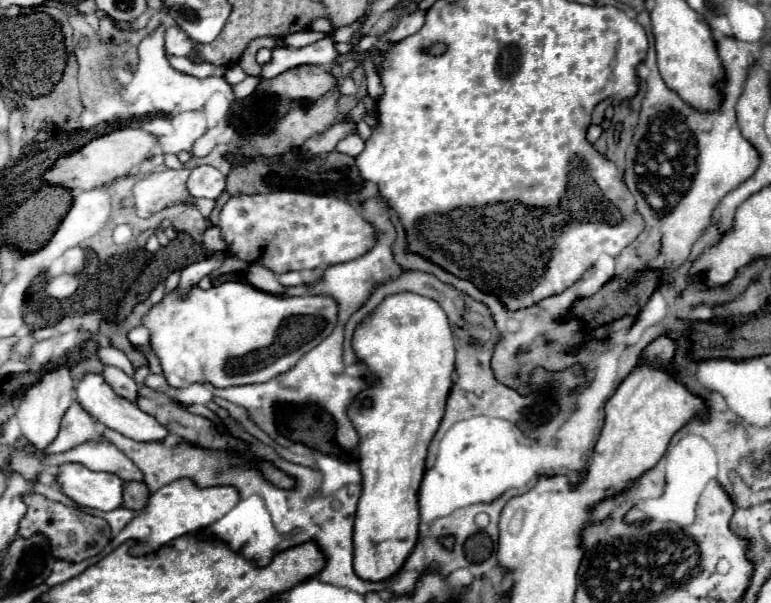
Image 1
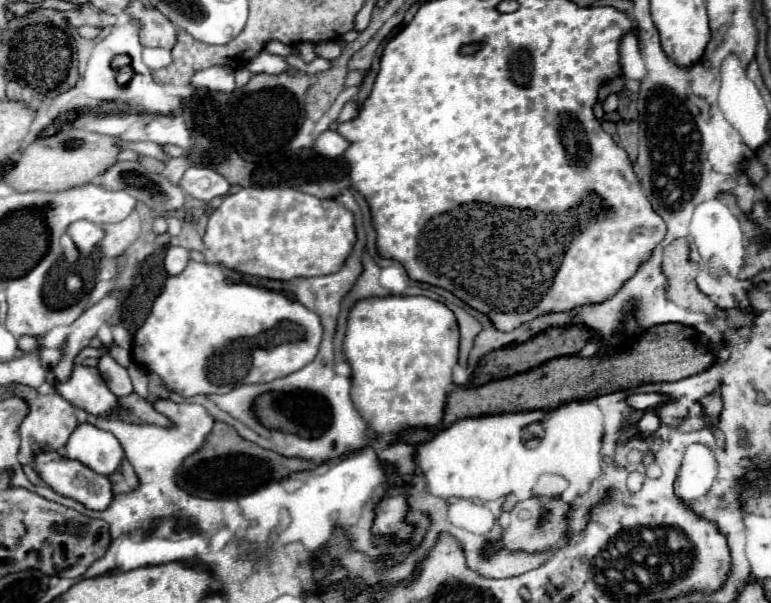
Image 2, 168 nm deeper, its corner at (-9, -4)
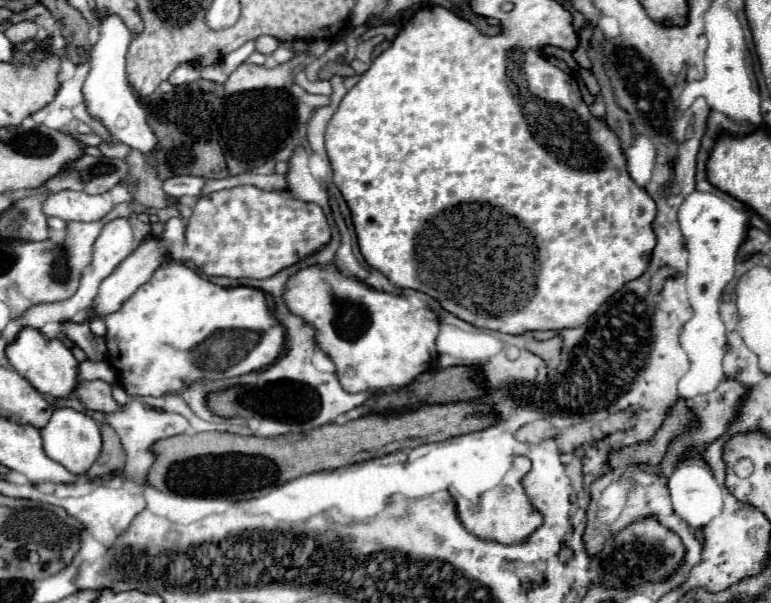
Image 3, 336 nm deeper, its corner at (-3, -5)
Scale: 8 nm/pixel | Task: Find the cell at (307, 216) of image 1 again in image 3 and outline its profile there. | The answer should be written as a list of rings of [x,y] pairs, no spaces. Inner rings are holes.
[[[233,187],[227,191],[217,191],[199,197],[185,231],[187,237],[185,249],[189,253],[189,259],[207,277],[223,275],[231,279],[239,277],[267,279],[299,263],[301,259],[321,251],[331,241],[331,227],[323,209],[317,203],[307,203],[289,195],[291,193],[287,191],[263,191],[259,187]]]

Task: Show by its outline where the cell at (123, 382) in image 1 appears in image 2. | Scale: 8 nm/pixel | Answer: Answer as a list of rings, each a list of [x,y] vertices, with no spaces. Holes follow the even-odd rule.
[[[101,344],[103,348],[103,354],[99,358],[99,372],[101,372],[101,378],[105,380],[107,388],[115,394],[115,396],[129,396],[133,392],[133,386],[131,386],[131,378],[127,374],[127,370],[123,366],[119,366],[113,356],[109,354],[109,344]]]

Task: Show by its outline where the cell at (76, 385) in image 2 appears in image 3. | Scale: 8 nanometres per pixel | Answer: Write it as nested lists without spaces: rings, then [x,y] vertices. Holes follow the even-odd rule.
[[[23,329],[13,345],[7,347],[7,359],[19,375],[23,375],[39,393],[49,397],[69,397],[79,387],[79,363],[73,357],[71,349],[65,347],[59,339],[47,341],[41,331]]]

